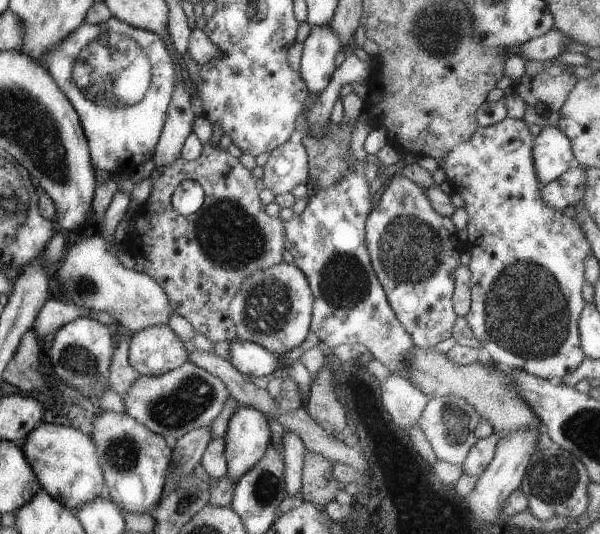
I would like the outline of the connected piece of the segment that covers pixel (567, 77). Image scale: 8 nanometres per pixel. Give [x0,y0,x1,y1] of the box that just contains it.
[514,60,577,127]

